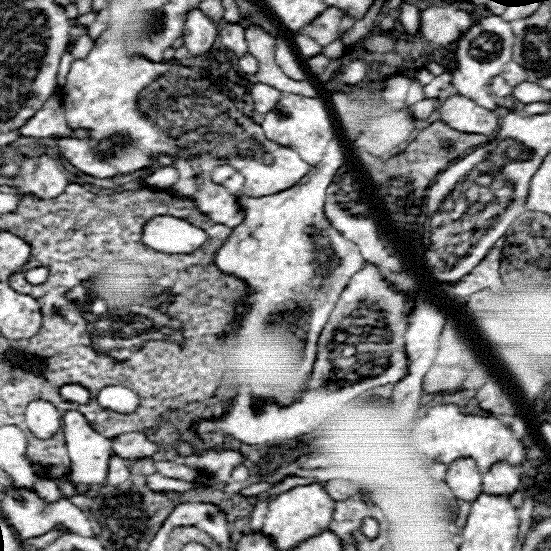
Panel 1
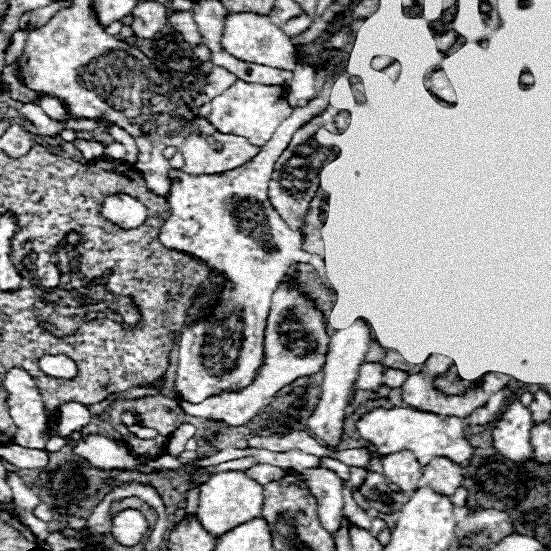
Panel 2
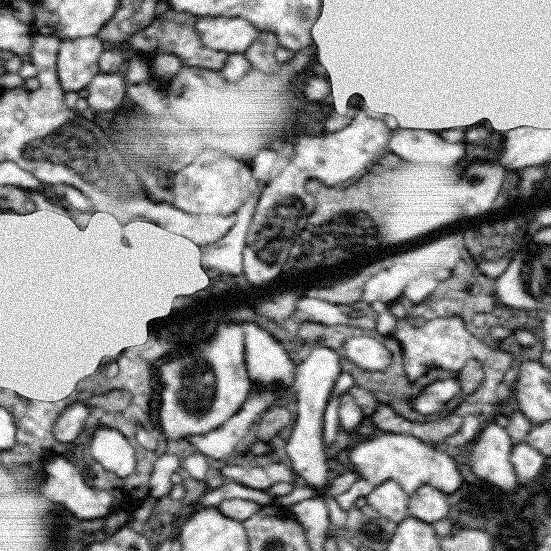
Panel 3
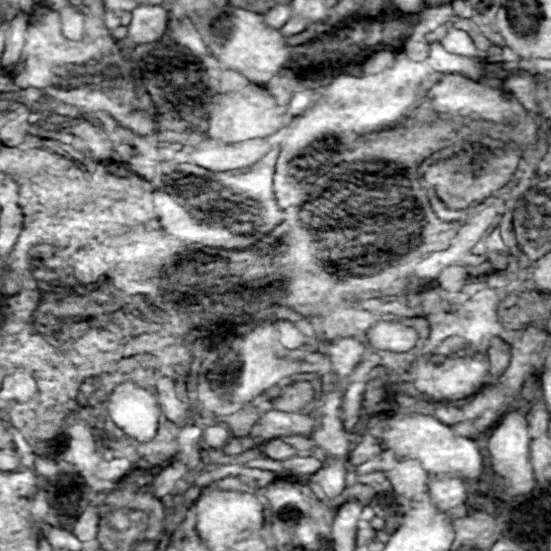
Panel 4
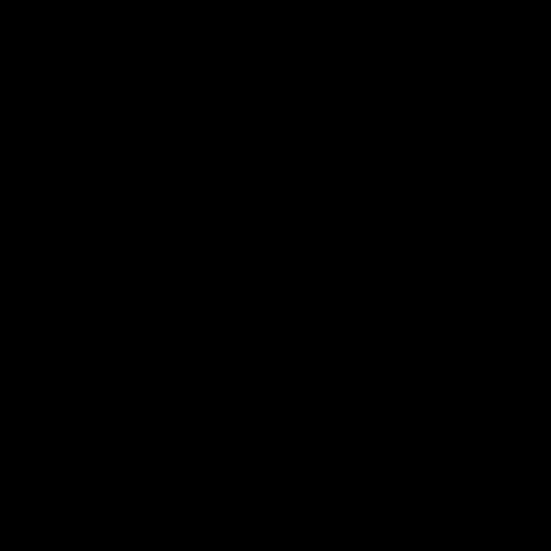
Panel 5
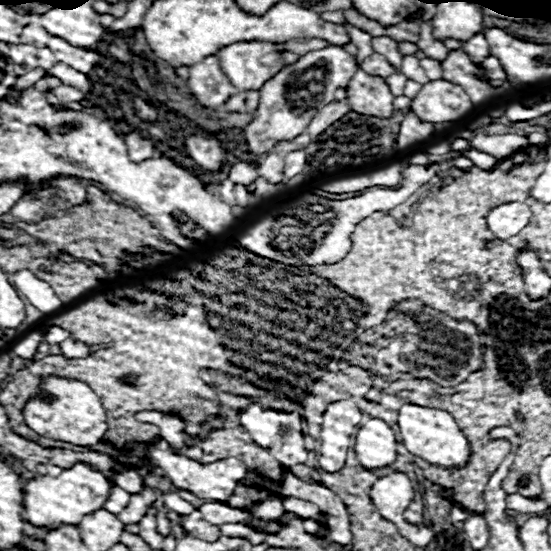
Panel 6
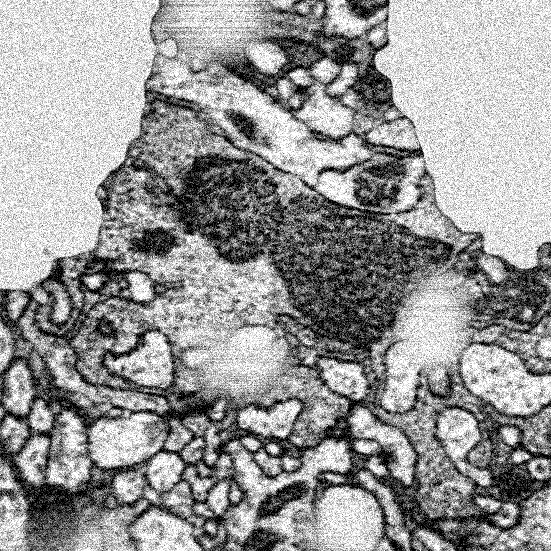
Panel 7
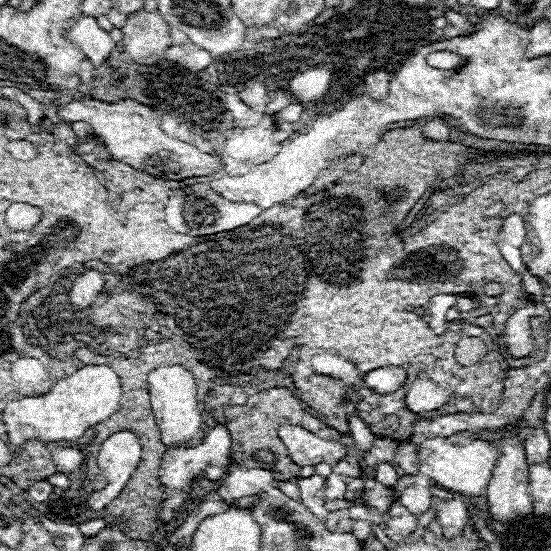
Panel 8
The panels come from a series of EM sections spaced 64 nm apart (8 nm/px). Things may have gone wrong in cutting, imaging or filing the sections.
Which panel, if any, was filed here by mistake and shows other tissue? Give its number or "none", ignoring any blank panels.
none

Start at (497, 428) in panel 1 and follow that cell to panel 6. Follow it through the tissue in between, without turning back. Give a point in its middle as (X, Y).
(46, 500)

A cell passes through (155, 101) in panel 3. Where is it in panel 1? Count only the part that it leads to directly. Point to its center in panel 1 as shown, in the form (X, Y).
(233, 36)

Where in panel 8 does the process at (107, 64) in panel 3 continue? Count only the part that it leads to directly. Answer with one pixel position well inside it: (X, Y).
(127, 3)

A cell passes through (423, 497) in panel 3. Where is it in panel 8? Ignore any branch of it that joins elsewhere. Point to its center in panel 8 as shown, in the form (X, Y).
(452, 515)

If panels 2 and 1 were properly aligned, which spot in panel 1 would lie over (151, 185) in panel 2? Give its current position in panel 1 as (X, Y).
(207, 208)

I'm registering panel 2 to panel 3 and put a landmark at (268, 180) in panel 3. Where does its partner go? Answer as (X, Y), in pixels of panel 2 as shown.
(303, 114)

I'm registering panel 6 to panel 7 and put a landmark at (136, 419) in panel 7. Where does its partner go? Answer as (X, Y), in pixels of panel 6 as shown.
(68, 479)

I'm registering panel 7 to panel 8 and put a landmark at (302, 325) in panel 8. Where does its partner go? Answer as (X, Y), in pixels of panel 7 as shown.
(276, 303)

